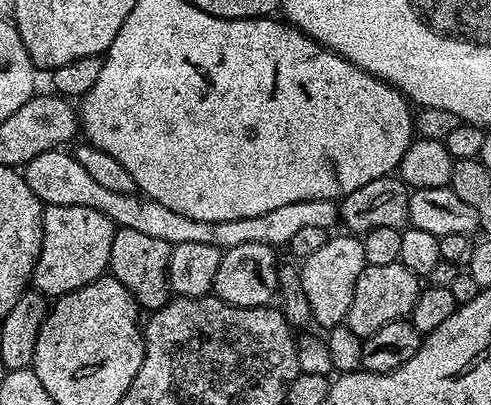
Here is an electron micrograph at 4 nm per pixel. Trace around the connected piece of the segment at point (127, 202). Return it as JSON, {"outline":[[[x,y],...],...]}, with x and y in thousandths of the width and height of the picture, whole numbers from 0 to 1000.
{"outline":[[[130,365],[86,375],[86,385],[69,385],[69,395],[61,395],[55,410],[47,412],[45,427],[53,454],[61,454],[61,474],[69,474],[69,484],[77,484],[92,509],[191,514],[191,523],[208,523],[208,533],[236,551],[238,560],[281,563],[281,573],[297,573],[297,583],[338,593],[348,607],[436,602],[450,622],[485,612],[485,602],[542,602],[556,612],[578,612],[585,610],[591,583],[603,580],[613,563],[656,563],[674,570],[676,556],[686,556],[688,548],[688,509],[674,489],[607,494],[607,504],[582,504],[550,523],[534,523],[534,533],[501,533],[493,543],[395,543],[387,533],[371,533],[371,523],[354,523],[322,504],[310,489],[279,484],[275,477],[232,474],[208,454],[198,454],[183,437],[183,425],[175,425],[167,405],[159,405],[153,378]]]}

